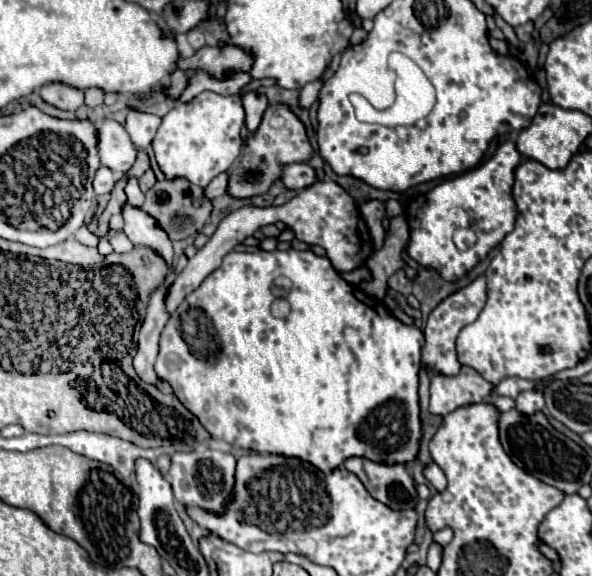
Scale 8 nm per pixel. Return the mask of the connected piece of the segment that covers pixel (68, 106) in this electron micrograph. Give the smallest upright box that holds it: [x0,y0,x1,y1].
[38,83,84,111]

